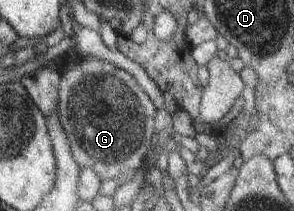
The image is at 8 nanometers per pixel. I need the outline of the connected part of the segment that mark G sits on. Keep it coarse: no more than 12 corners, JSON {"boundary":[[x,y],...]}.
{"boundary":[[87,55],[59,77],[72,160],[128,181],[157,109],[128,72]]}

